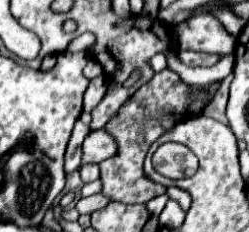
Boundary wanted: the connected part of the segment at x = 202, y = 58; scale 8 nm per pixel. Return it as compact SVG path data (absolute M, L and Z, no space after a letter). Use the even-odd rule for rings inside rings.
M180 51L178 57L189 66L213 66L220 61L220 55L202 53L202 51Z

